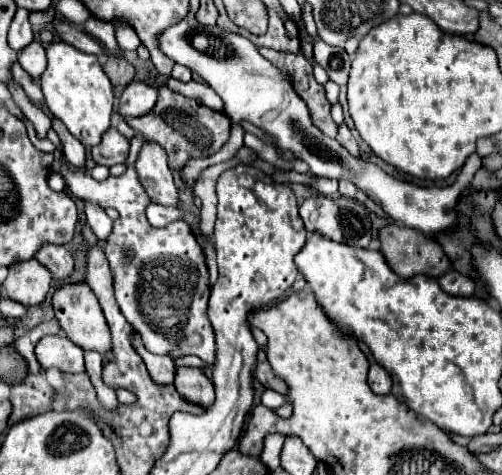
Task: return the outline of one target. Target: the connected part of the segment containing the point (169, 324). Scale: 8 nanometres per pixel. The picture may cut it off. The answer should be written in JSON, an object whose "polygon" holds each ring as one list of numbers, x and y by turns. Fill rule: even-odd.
{"polygon":[[59,167,55,173,63,177,67,189,79,199,89,199,104,209,111,207,119,211,119,219,113,221,113,231,103,243,103,253,113,269,115,297,121,313,141,335,147,351,171,357,197,355,213,363,215,335,207,317,209,271,189,225,185,221,173,221,163,229,149,225,145,207,151,199,135,167,127,167,119,177,109,175,105,181,95,181,87,171,75,171,71,167],[125,251,133,253,131,261,123,259]]}

